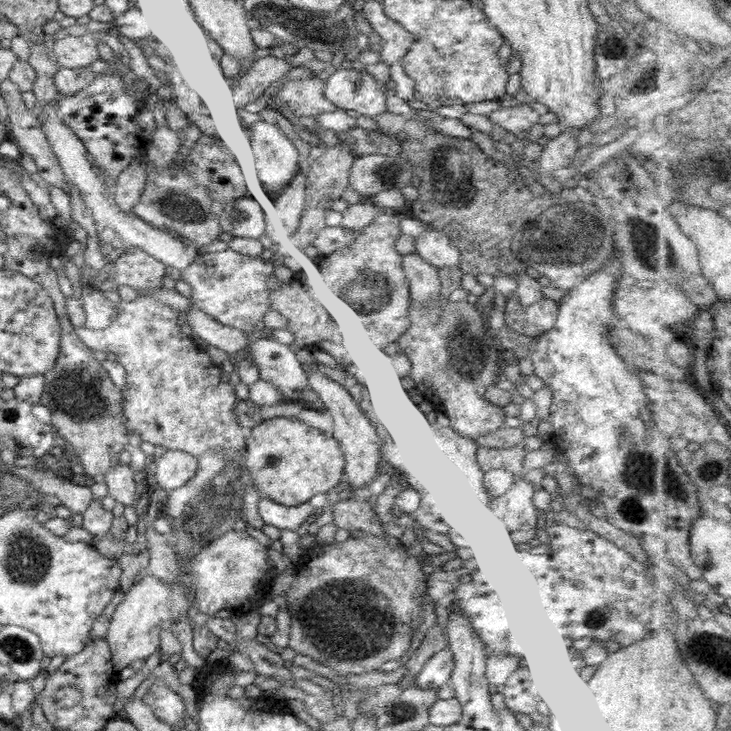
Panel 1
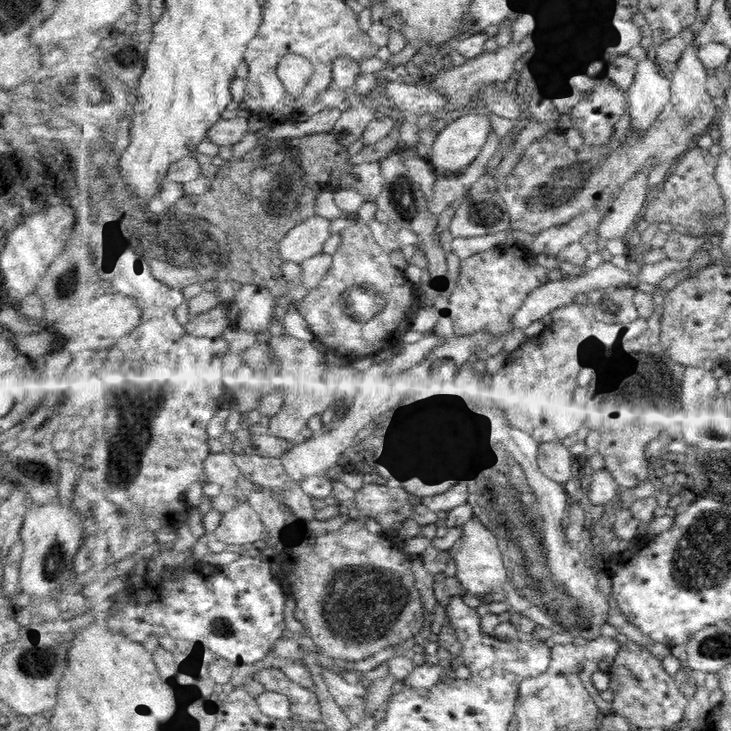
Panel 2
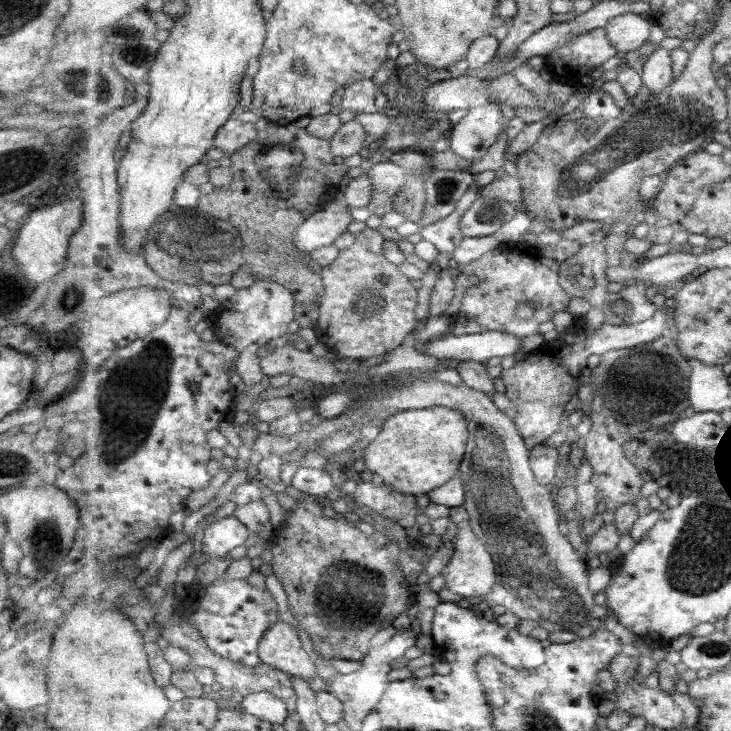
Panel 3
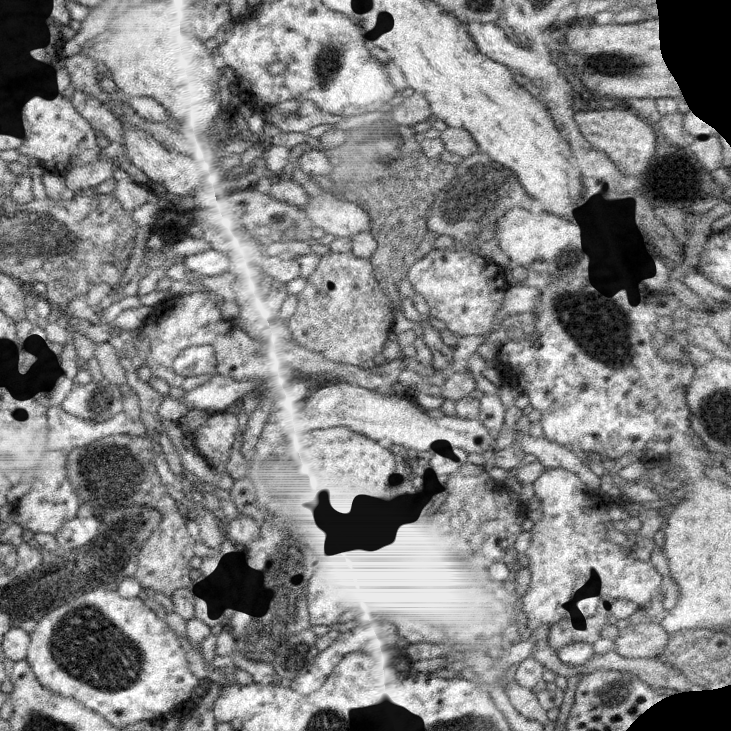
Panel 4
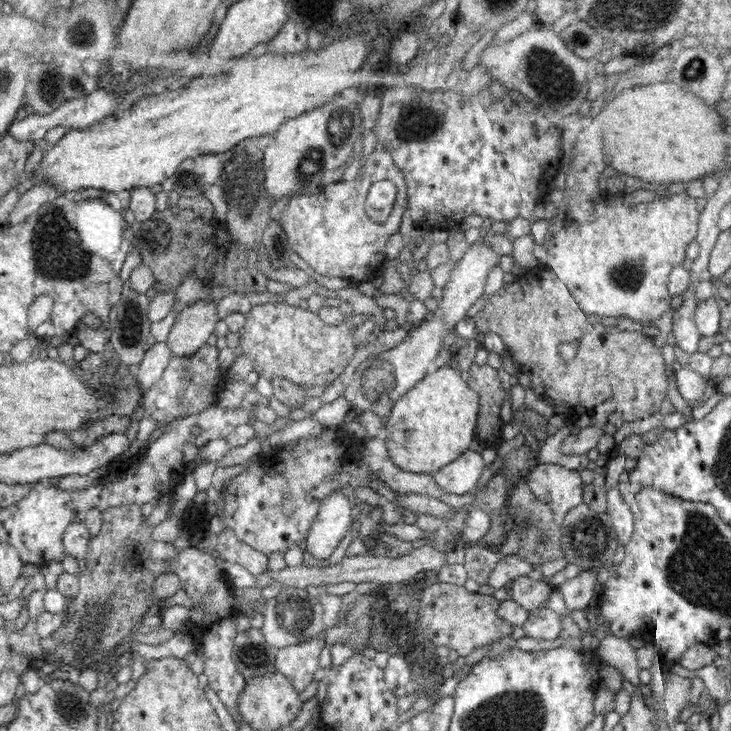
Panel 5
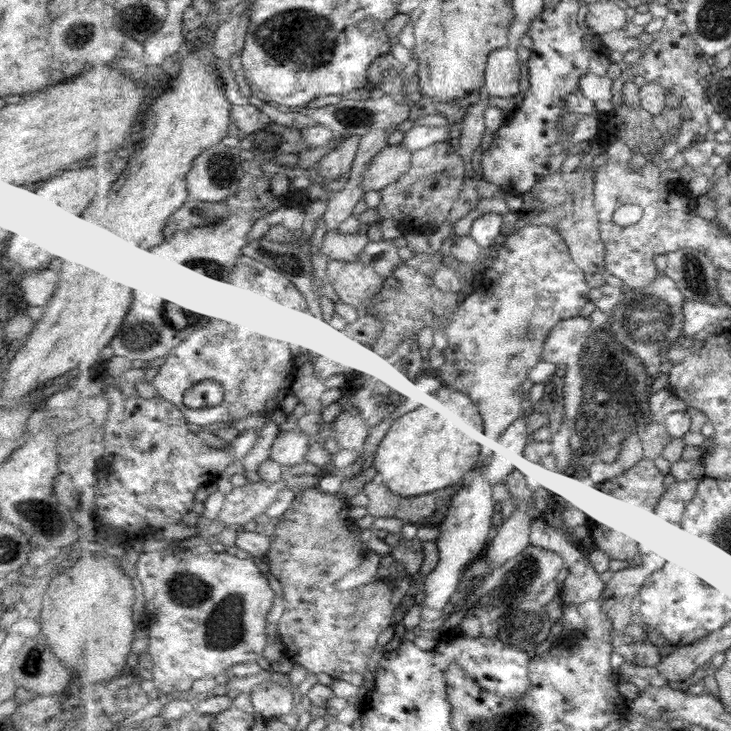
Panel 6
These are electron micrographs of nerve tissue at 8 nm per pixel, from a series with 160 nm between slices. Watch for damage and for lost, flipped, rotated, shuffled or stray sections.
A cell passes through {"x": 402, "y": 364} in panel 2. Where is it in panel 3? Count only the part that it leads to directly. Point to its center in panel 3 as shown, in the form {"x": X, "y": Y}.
{"x": 477, "y": 348}

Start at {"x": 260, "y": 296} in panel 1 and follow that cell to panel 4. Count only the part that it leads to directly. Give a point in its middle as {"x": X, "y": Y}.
{"x": 183, "y": 321}

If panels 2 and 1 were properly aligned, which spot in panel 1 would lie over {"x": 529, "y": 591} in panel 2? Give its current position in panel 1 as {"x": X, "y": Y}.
{"x": 189, "y": 601}

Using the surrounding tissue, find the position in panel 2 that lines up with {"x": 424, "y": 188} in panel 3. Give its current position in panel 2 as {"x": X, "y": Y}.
{"x": 416, "y": 188}

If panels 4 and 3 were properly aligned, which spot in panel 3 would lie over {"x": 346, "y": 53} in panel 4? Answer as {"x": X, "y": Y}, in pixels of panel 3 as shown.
{"x": 276, "y": 59}

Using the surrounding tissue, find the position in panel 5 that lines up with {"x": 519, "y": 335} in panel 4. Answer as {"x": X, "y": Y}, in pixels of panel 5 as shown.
{"x": 392, "y": 198}

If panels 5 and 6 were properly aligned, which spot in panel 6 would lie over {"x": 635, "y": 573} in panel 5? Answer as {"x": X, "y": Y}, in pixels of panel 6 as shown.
{"x": 551, "y": 678}

